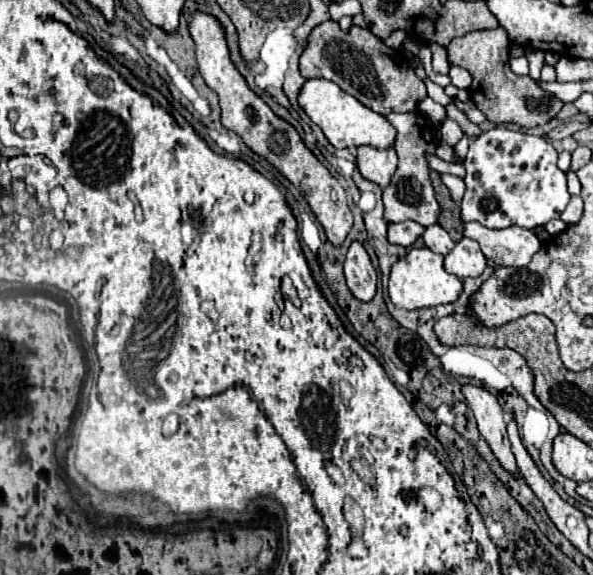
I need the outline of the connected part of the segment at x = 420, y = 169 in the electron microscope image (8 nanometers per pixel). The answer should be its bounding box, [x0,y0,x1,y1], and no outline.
[383,113,439,225]

